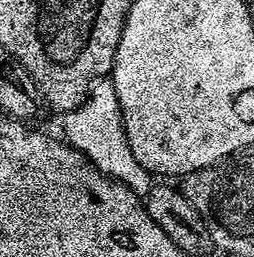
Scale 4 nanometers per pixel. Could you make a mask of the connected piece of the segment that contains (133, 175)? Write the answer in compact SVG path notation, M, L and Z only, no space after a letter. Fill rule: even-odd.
M112 80L96 81L85 102L64 114L63 121L65 121L64 140L81 152L90 165L94 165L111 179L123 183L132 193L138 195L148 193L149 188L155 183L155 177L147 171L147 167L143 167L143 163L139 163L139 159L135 159L131 143L127 143L125 124L119 107L119 95L115 95Z

